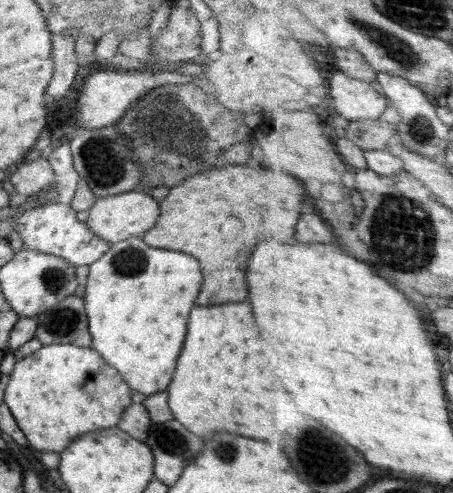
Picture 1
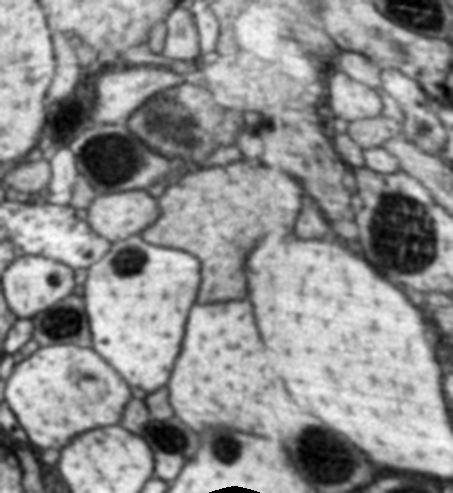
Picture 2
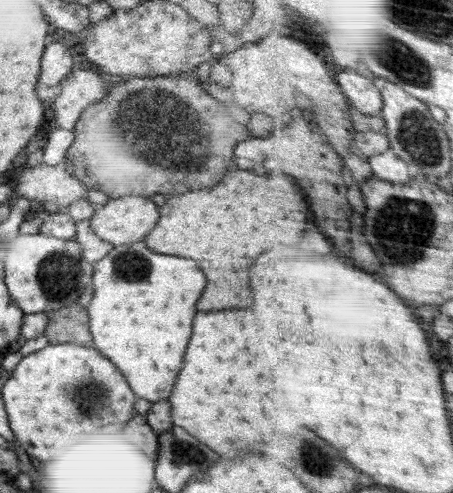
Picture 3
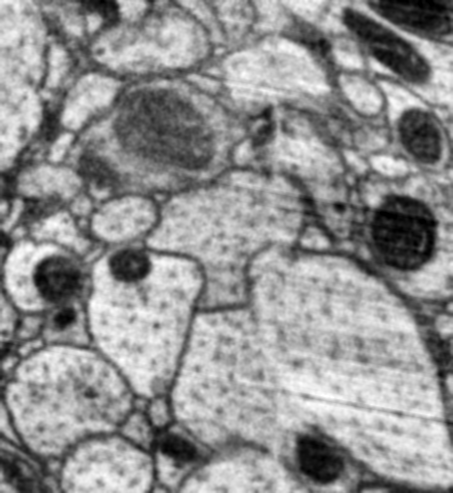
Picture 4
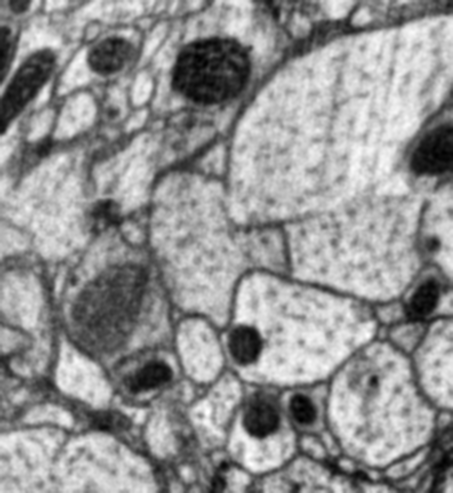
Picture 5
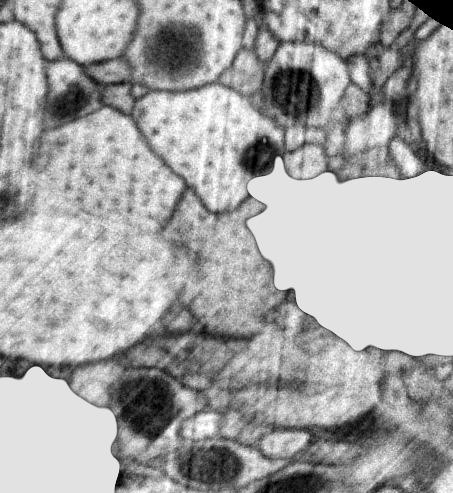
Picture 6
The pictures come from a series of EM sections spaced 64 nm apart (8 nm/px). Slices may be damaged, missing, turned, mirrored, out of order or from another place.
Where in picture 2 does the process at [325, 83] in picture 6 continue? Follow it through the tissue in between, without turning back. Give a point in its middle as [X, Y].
[31, 284]

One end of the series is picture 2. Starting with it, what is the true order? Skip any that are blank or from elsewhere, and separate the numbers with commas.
2, 1, 5, 4, 3, 6

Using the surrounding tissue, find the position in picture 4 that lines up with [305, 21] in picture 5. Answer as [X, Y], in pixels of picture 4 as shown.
[451, 328]

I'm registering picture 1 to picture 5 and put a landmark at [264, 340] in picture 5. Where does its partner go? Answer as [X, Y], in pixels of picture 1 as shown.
[133, 283]

